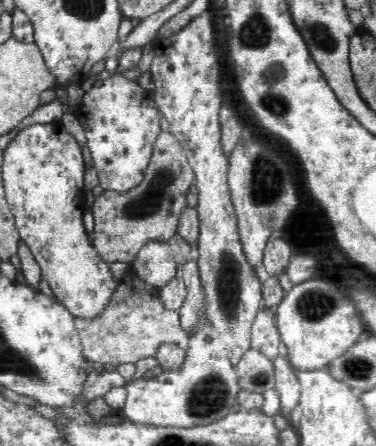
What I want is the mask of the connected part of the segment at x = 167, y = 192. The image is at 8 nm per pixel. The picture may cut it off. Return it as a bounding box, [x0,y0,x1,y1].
[88,131,195,264]

